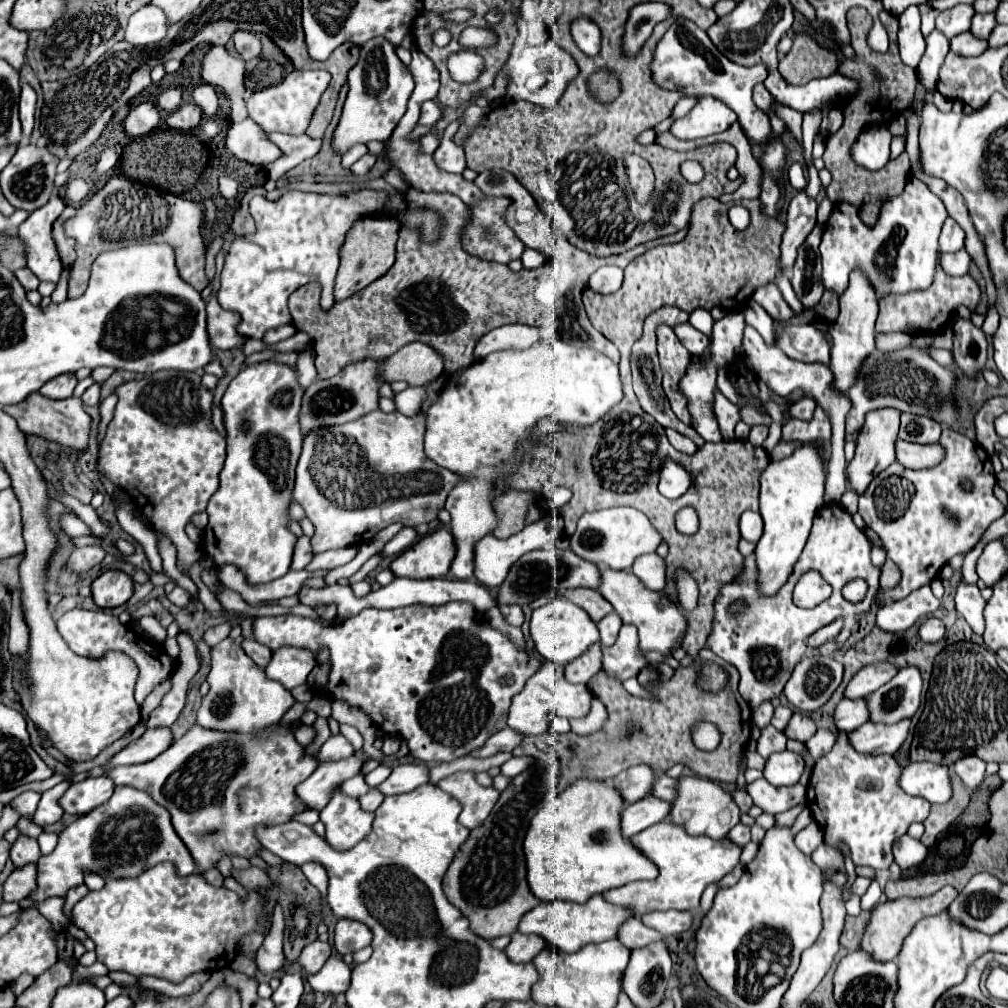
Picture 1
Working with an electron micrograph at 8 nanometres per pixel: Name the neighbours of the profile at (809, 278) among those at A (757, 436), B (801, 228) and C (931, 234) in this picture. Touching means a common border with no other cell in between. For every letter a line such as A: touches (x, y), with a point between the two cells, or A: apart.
A: apart
B: touches (801, 245)
C: touches (821, 282)

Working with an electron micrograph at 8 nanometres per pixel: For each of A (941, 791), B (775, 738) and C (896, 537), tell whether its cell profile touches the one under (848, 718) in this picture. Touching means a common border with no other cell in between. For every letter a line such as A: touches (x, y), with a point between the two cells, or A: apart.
A: apart
B: apart
C: apart

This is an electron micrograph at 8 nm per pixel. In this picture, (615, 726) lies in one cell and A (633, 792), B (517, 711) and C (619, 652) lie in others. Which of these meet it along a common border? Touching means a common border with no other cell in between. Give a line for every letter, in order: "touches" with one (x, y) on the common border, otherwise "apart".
A: touches (636, 765)
B: touches (591, 690)
C: touches (612, 675)

